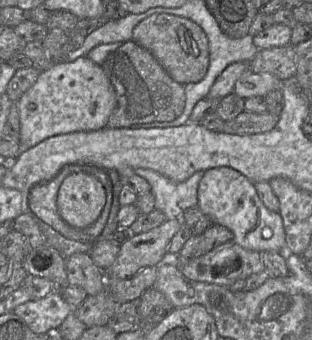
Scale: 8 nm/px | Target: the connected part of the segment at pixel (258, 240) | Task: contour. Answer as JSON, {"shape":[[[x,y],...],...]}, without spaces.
{"shape":[[[218,167],[218,168],[212,168],[212,169],[206,170],[204,172],[202,179],[200,180],[199,187],[198,187],[198,204],[197,204],[197,207],[202,211],[202,213],[204,213],[207,217],[209,217],[209,219],[212,221],[212,224],[222,225],[222,226],[227,227],[229,230],[231,230],[233,235],[234,235],[233,240],[237,244],[239,244],[241,247],[243,247],[247,250],[256,251],[256,252],[259,252],[259,253],[261,253],[263,251],[274,251],[274,252],[280,253],[282,250],[289,252],[289,250],[287,250],[285,248],[285,245],[286,245],[285,231],[284,231],[283,221],[282,221],[280,213],[279,212],[273,212],[273,211],[270,211],[269,209],[267,209],[264,206],[264,204],[262,203],[262,201],[260,200],[260,198],[257,194],[257,191],[254,187],[254,183],[252,181],[250,181],[242,173],[240,173],[239,171],[237,171],[235,169],[232,169],[230,167]]]}

